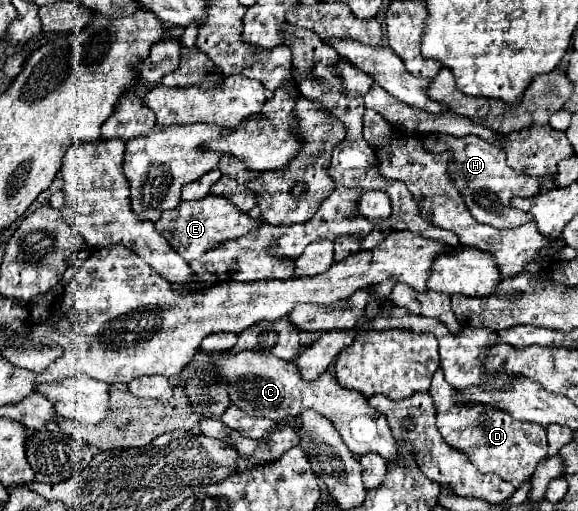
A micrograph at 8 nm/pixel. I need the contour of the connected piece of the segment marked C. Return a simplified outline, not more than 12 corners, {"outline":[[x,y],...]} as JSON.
{"outline":[[261,352],[213,356],[231,402],[283,420],[313,408],[345,446],[401,464],[381,412],[331,370],[305,380]]}

